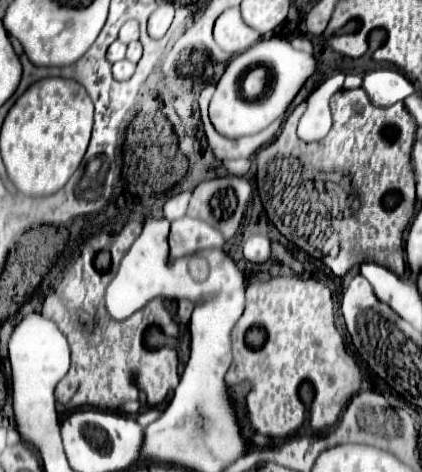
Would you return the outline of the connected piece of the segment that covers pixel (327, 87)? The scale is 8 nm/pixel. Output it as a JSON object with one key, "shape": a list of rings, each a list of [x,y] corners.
{"shape":[[[336,73],[330,79],[326,79],[310,97],[308,97],[308,109],[302,115],[298,123],[298,137],[306,143],[320,141],[328,135],[332,117],[330,117],[330,107],[328,101],[330,97],[342,89],[344,83],[344,73]]]}

